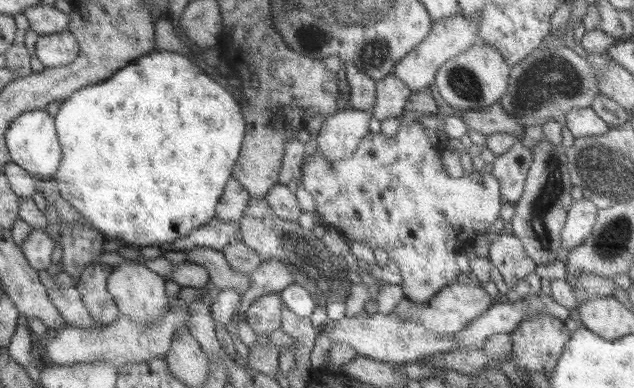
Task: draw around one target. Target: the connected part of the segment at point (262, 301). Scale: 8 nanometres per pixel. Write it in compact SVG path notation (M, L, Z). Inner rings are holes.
M279 292L259 296L249 309L246 310L244 319L253 328L255 334L270 334L281 328L282 297Z

